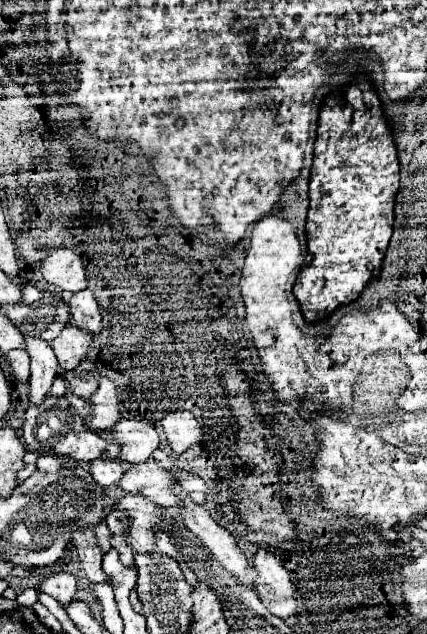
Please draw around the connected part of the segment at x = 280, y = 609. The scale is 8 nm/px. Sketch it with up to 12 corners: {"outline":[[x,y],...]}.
{"outline":[[257,550],[255,590],[279,618],[295,614],[295,586],[283,564]]}

